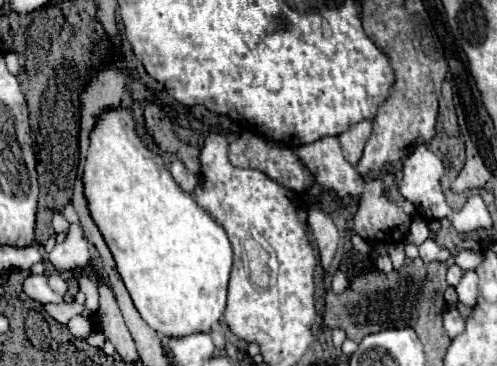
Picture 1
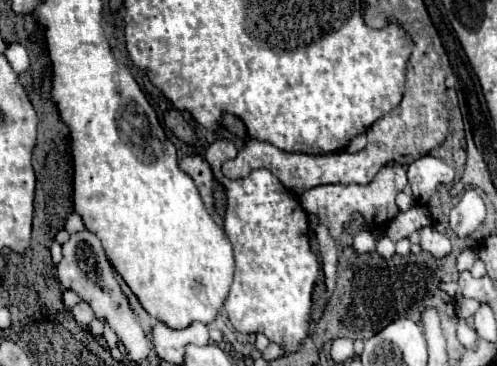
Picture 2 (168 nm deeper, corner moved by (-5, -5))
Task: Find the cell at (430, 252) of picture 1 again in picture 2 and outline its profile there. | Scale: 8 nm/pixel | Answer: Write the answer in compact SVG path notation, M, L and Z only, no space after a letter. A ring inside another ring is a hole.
M426 225L422 227L420 231L420 245L424 251L432 253L434 257L444 257L450 253L450 241L446 235L438 233L432 225Z

